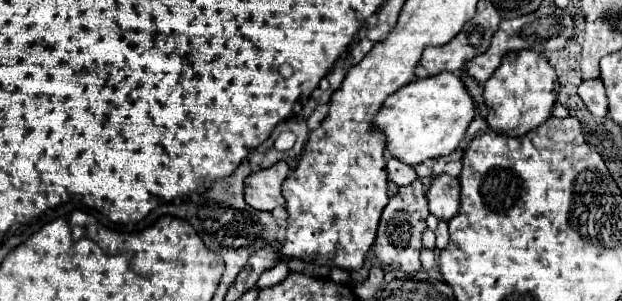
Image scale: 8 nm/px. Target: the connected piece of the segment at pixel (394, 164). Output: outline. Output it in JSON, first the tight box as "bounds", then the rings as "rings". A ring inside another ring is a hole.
{"bounds":[386,156,418,186],"rings":[[[390,156],[390,158],[386,160],[386,170],[388,170],[388,178],[390,178],[392,182],[396,182],[398,186],[406,186],[406,184],[410,184],[410,182],[414,182],[414,180],[418,178],[414,166],[404,164],[404,162],[400,162],[400,160],[394,158],[394,156]]]}

